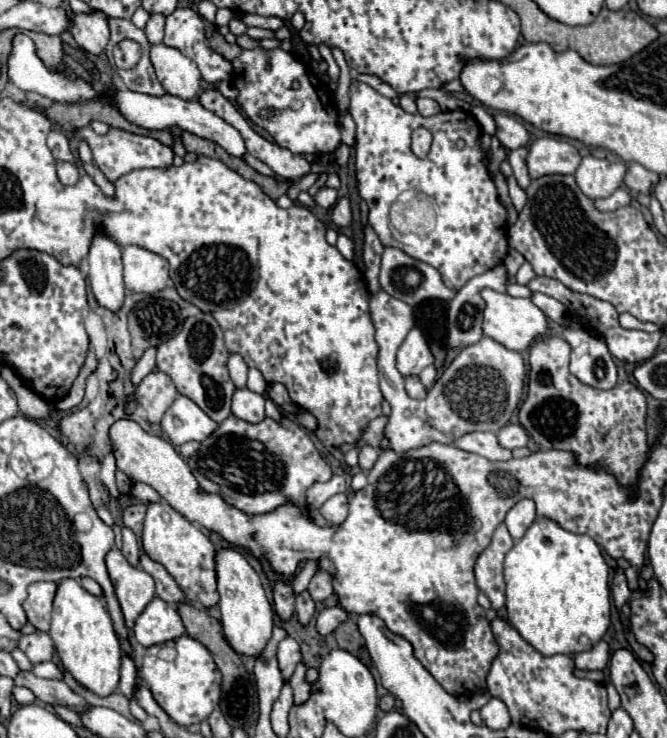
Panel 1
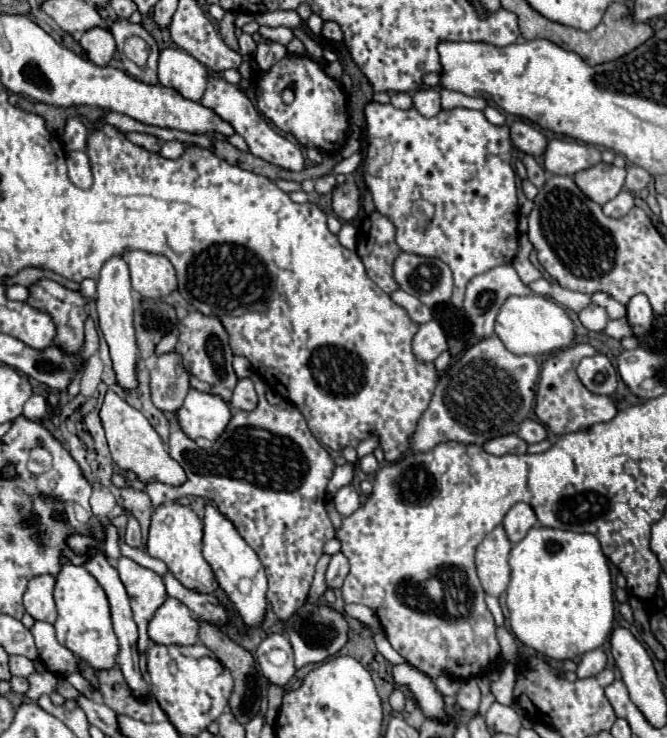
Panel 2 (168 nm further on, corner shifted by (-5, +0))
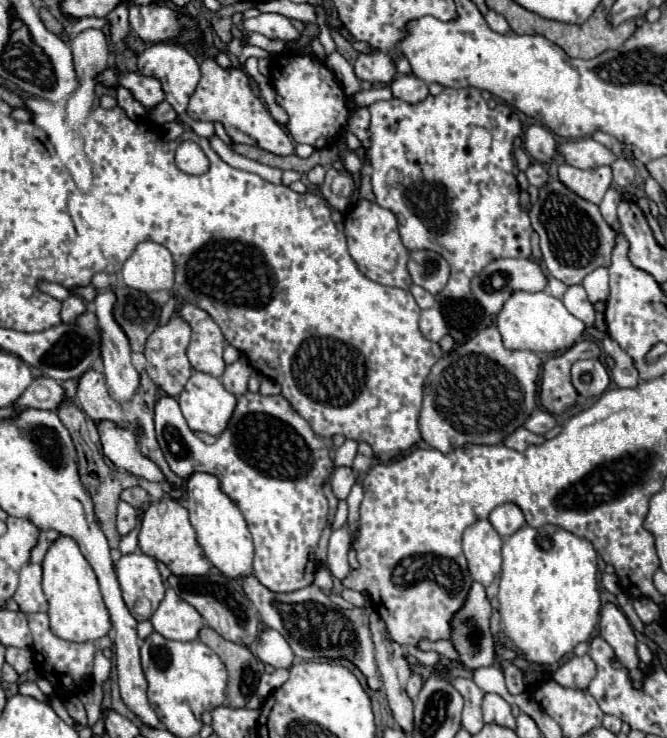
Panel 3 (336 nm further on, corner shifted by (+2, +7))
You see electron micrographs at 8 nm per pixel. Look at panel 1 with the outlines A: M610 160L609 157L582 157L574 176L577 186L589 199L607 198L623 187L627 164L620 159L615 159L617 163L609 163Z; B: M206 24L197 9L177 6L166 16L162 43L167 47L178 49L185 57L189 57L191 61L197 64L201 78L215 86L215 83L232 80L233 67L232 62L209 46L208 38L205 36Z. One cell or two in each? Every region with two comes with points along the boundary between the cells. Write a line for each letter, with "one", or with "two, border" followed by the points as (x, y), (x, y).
A: one
B: one

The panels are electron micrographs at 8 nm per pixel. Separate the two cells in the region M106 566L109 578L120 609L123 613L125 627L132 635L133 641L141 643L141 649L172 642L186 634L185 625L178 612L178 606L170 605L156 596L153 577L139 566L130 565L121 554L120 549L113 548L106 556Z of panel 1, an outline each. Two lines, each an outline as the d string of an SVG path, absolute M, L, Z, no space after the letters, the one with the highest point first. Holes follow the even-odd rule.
M117 548L107 553L106 566L125 627L132 635L136 619L156 596L153 577L139 566L130 565Z
M153 597L143 613L136 619L132 639L141 643L141 649L172 642L186 634L185 625L178 612L178 606L170 605Z

